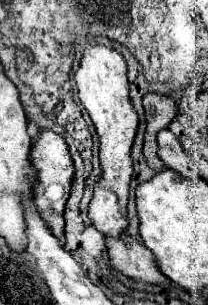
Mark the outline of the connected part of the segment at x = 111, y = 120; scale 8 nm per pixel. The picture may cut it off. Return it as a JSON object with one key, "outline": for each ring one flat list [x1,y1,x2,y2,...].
{"outline":[[84,44,84,56,82,64,74,76,78,98,86,112,90,114,90,120,96,128,98,140,100,140,100,166,102,176,94,186,94,196,90,202,90,220,92,226,104,234,118,238,128,228,128,188,130,178,134,174,132,168,132,142,138,128,138,114,128,98,128,78,126,78,126,60,108,46,98,44]]}

